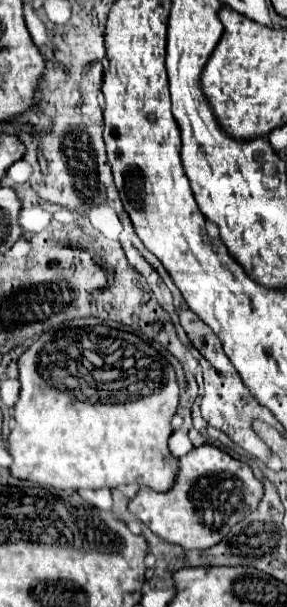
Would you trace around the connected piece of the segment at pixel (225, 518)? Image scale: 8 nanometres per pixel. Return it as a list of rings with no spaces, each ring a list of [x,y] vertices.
[[[200,445],[180,457],[180,467],[170,491],[158,493],[150,487],[140,487],[136,497],[128,501],[128,511],[160,539],[184,549],[204,551],[220,543],[238,521],[258,507],[260,499],[262,483],[252,475],[246,463],[232,459],[214,445]]]

